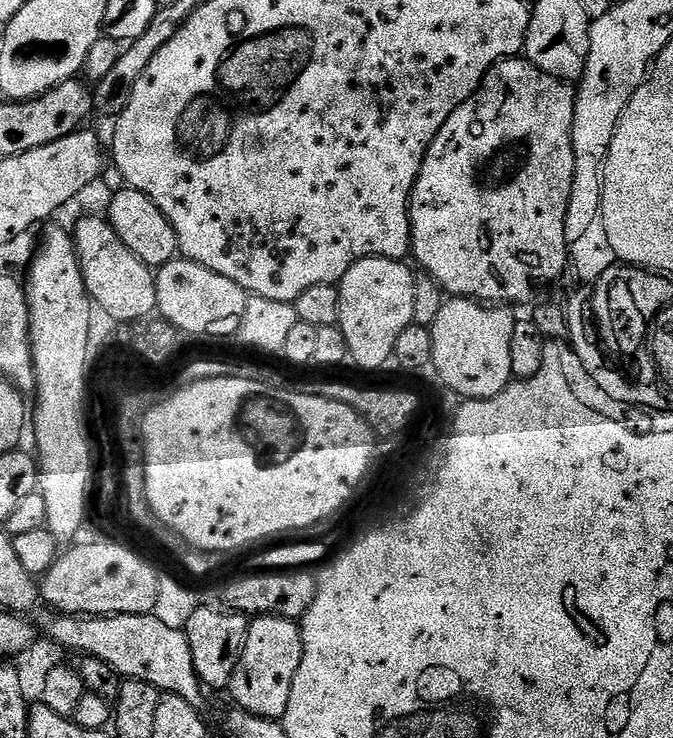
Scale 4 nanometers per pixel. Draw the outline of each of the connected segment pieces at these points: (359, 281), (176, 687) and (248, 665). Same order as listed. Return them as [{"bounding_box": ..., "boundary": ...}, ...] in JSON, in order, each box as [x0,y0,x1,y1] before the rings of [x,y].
[{"bounding_box":[340,256,417,368],"boundary":[[[371,256],[360,260],[340,280],[340,322],[351,363],[360,368],[380,368],[392,360],[394,342],[414,322],[417,277],[404,260]]]},{"bounding_box":[46,613,206,708],"boundary":[[[151,613],[100,617],[56,614],[53,617],[46,632],[58,645],[106,662],[121,678],[150,682],[162,694],[186,698],[195,708],[205,707],[206,689],[194,670],[188,634],[183,627],[168,626]]]},{"bounding_box":[226,615,304,721],"boundary":[[[276,615],[255,617],[248,625],[240,661],[226,689],[227,695],[232,695],[231,703],[258,718],[283,721],[303,653],[304,643],[297,621]]]}]

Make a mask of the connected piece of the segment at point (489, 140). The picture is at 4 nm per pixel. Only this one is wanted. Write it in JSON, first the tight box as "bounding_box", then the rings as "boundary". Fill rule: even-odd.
{"bounding_box":[408,58,576,306],"boundary":[[[524,58],[500,60],[484,76],[484,81],[462,106],[450,114],[450,118],[438,130],[434,142],[429,146],[422,170],[416,179],[412,191],[412,200],[408,203],[408,217],[412,227],[412,251],[423,271],[431,276],[449,297],[467,298],[477,302],[487,302],[492,306],[513,306],[539,301],[551,280],[556,280],[570,264],[568,239],[566,238],[566,214],[570,206],[570,194],[574,186],[574,146],[572,145],[572,127],[576,109],[576,88],[571,83],[554,78],[529,64]]]}

